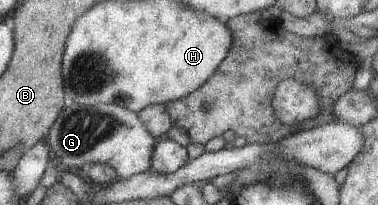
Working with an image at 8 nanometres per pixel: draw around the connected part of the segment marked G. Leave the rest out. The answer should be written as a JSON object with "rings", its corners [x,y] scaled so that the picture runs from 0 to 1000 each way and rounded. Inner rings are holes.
{"rings":[[[193,502],[164,522],[119,688],[156,824],[204,820],[204,839],[217,839],[228,810],[265,795],[296,815],[312,868],[325,873],[394,820],[407,732],[405,668],[378,620],[362,551],[283,502],[246,507],[246,522]]]}

